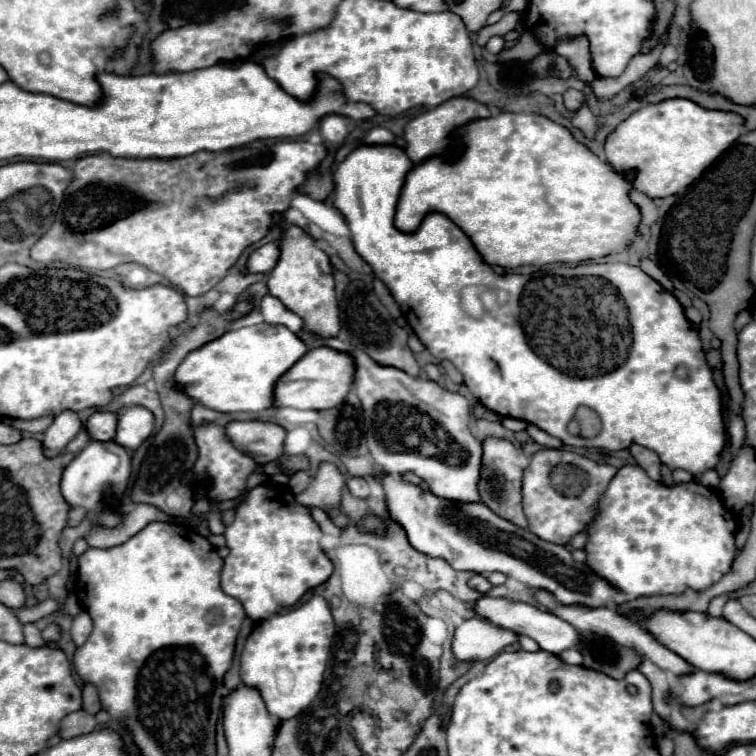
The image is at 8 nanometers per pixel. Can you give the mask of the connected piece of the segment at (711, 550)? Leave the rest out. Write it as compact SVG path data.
M623 466L611 480L599 508L599 516L587 530L591 534L591 540L585 546L587 564L611 586L619 588L631 598L651 594L679 594L685 588L703 590L715 584L731 568L731 560L737 552L737 516L731 516L731 512L725 514L717 492L697 484L695 480L677 486L663 486L653 482L639 466Z

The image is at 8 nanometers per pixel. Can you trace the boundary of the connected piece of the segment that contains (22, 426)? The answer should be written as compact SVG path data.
M45 416L45 418L35 418L35 420L9 420L9 418L5 418L5 420L1 420L1 422L5 422L5 424L11 426L11 428L17 428L17 430L21 430L21 432L37 434L37 432L45 432L45 430L49 428L51 420L53 420L51 416Z

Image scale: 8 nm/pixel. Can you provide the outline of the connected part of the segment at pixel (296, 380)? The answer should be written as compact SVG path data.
M311 348L301 360L297 360L275 384L275 408L299 408L299 410L329 410L339 406L351 390L351 360L343 352L331 352L331 348Z

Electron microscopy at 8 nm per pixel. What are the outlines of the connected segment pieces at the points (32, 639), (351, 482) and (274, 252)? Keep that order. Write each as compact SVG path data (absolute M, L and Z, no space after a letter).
M23 624L23 634L25 634L25 644L27 646L43 646L45 640L41 638L41 632L35 628L35 624Z
M349 478L347 488L355 498L367 498L369 496L369 484L363 478Z
M265 244L257 250L253 250L247 258L247 272L251 274L263 274L263 272L271 272L271 268L277 264L279 258L279 248L277 244Z

